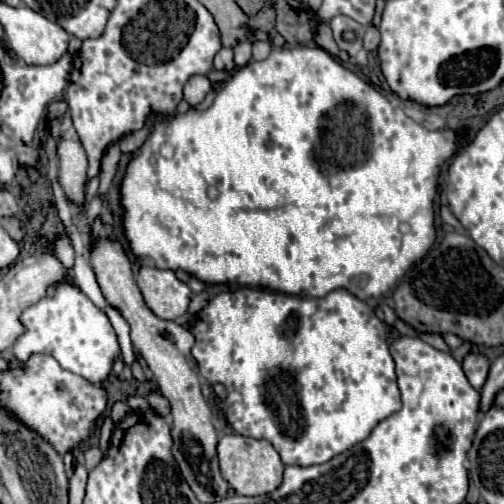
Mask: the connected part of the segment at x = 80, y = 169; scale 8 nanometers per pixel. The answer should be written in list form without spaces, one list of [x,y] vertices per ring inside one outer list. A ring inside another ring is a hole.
[[[66,140],[58,146],[58,156],[60,156],[60,182],[68,192],[68,198],[74,200],[76,204],[82,204],[88,170],[86,152],[82,150],[80,142]]]

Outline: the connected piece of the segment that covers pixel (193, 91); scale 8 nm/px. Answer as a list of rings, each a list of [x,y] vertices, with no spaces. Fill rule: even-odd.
[[[192,76],[184,86],[184,100],[190,106],[198,106],[210,90],[212,90],[212,82],[208,80],[208,76]]]

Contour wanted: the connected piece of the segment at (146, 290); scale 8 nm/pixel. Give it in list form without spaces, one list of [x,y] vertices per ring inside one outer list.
[[[142,266],[136,284],[146,306],[164,320],[176,320],[190,304],[190,288],[176,278],[172,270]]]

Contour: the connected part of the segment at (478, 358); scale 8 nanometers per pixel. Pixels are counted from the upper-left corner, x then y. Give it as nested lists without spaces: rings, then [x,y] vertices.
[[[468,354],[462,362],[464,374],[470,380],[470,384],[474,386],[474,390],[480,390],[482,384],[486,382],[488,376],[488,360],[484,354]]]

